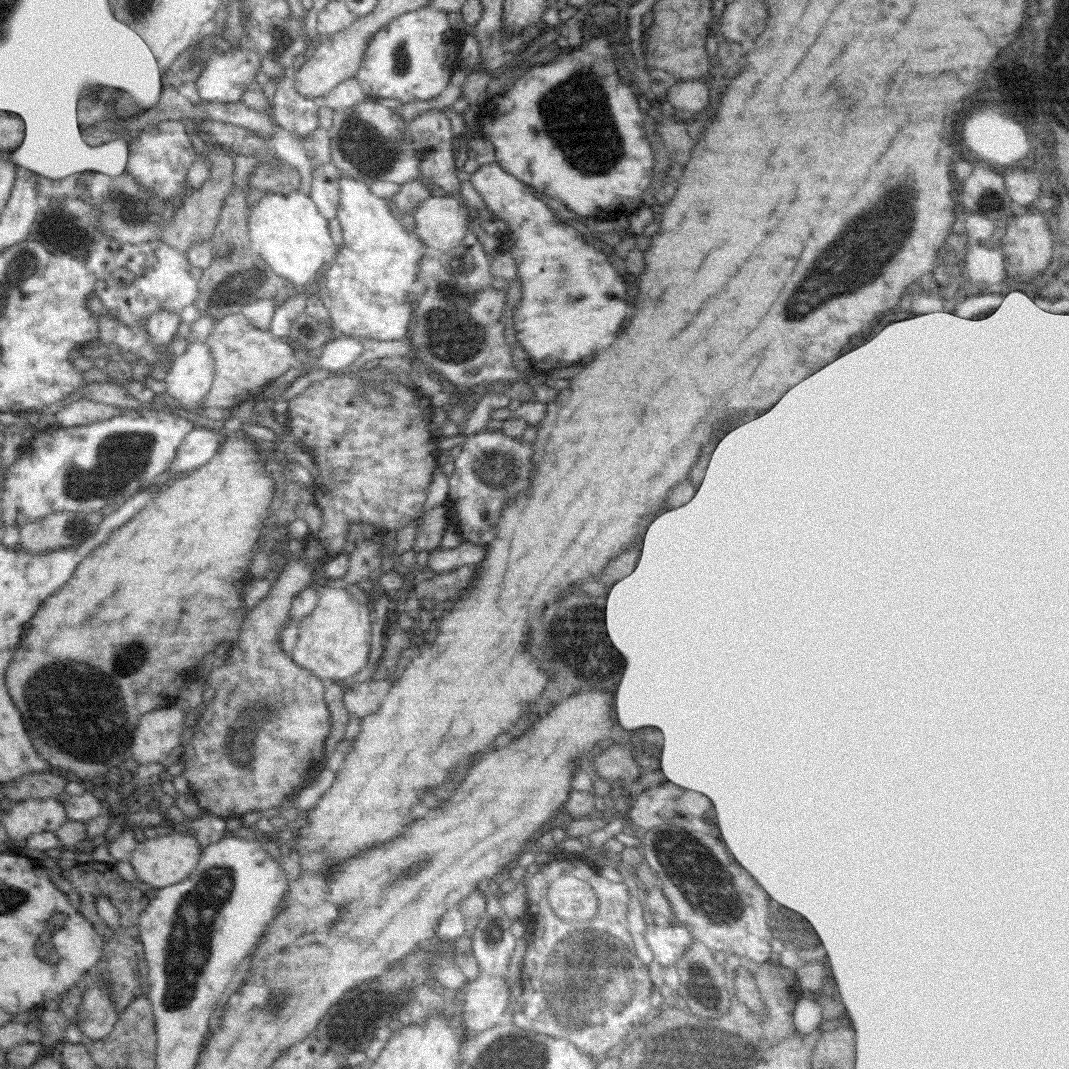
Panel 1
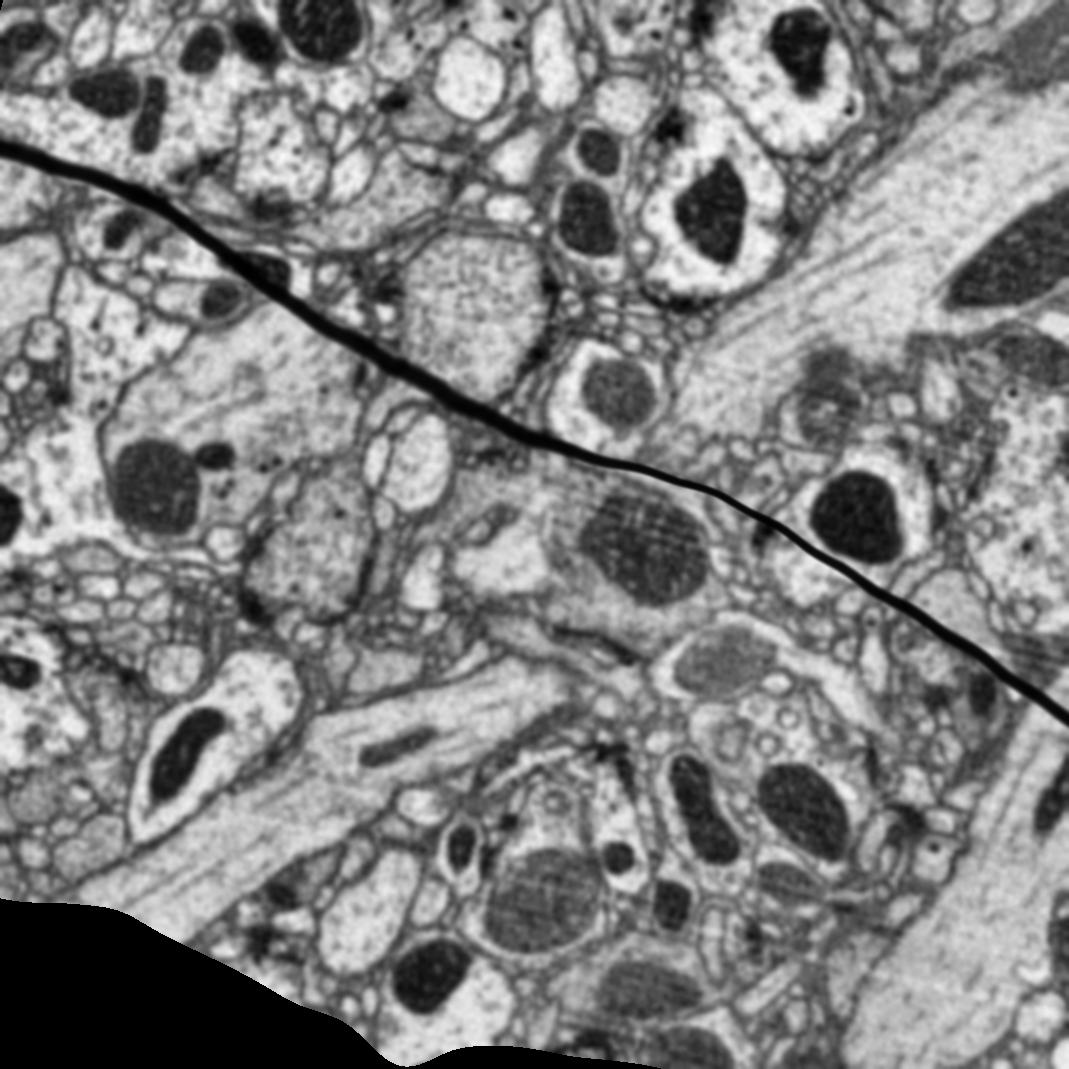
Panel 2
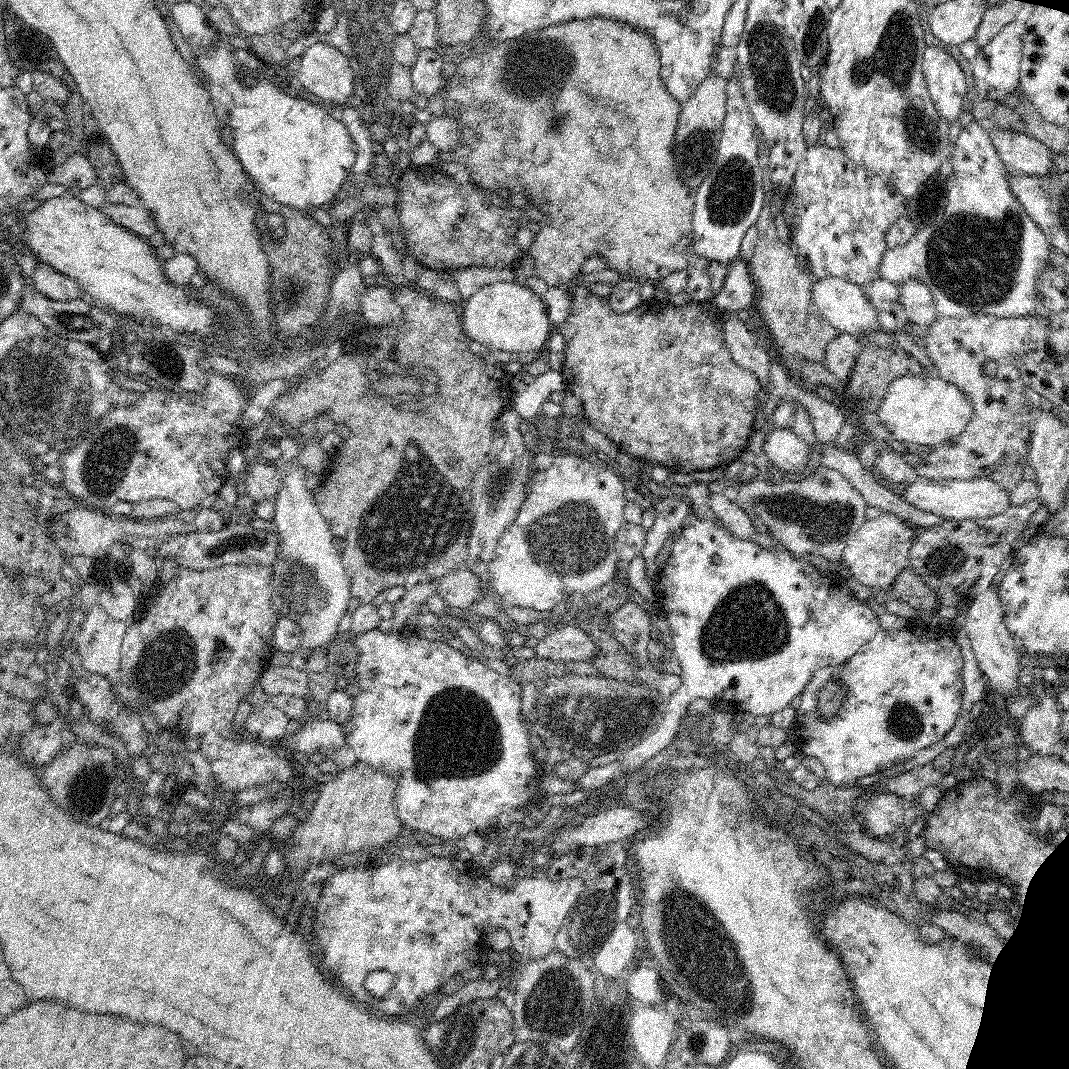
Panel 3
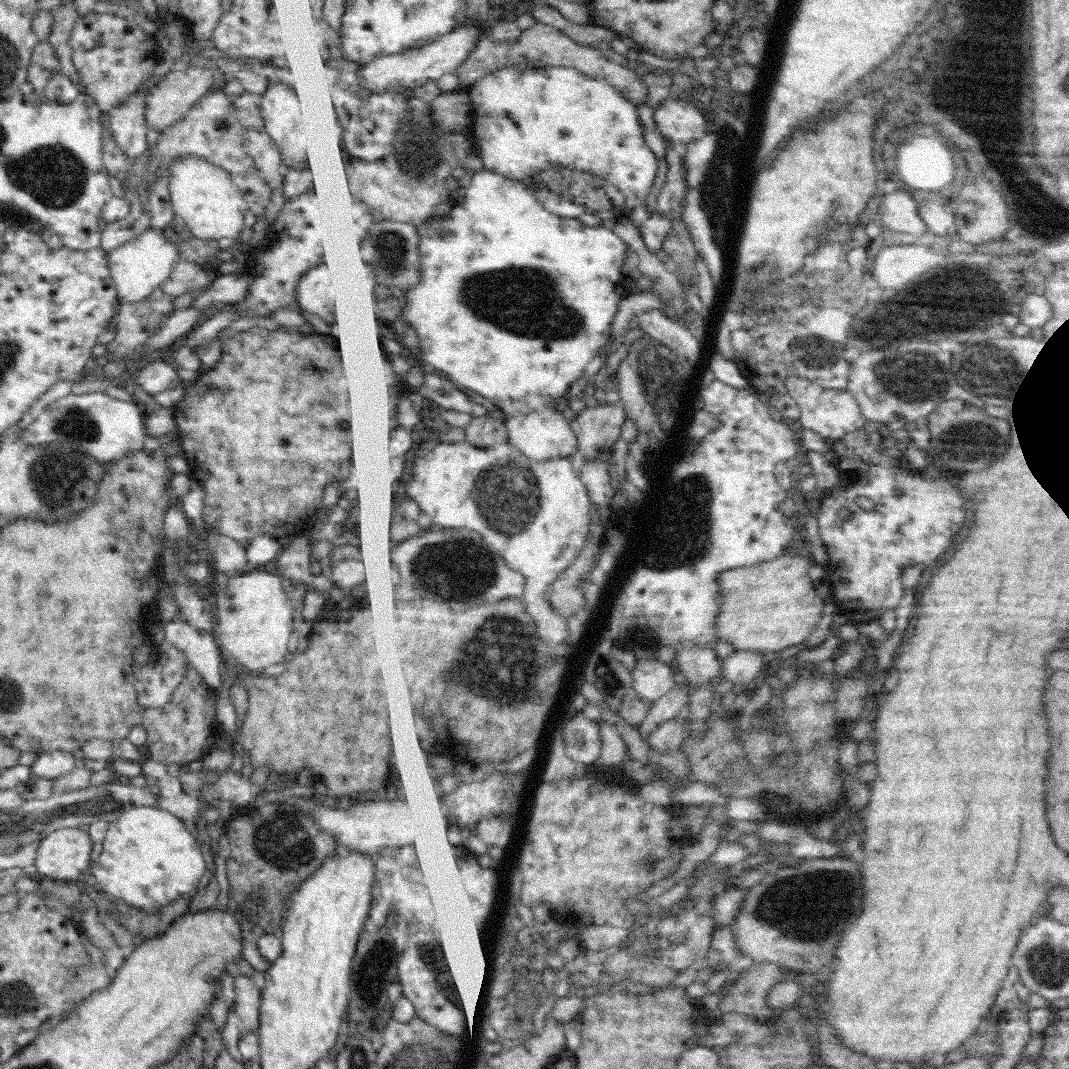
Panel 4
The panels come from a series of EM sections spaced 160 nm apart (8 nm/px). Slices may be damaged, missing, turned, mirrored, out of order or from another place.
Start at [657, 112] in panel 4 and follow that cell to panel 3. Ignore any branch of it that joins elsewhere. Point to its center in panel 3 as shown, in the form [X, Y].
[881, 815]

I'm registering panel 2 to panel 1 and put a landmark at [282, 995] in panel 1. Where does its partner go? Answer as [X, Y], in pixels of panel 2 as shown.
[248, 833]

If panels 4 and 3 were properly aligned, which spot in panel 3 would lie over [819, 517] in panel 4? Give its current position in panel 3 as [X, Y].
[431, 857]

